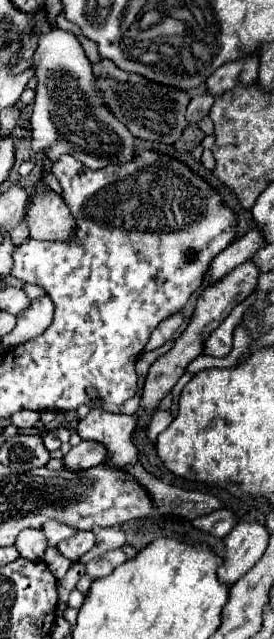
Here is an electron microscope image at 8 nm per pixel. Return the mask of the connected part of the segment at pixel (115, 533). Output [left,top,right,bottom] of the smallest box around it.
[81,526,125,564]

